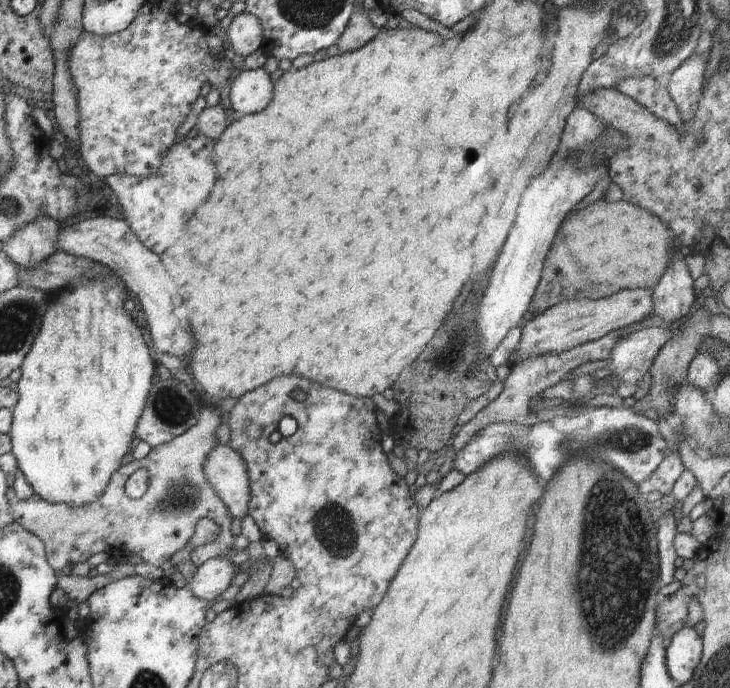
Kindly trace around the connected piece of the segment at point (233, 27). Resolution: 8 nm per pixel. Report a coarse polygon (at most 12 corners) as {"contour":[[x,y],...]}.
{"contour":[[246,12],[232,20],[226,34],[234,54],[260,51],[262,26]]}

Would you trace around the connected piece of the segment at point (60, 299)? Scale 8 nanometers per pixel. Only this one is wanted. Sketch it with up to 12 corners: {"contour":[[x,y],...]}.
{"contour":[[105,265],[58,290],[9,433],[44,501],[95,502],[154,362]]}

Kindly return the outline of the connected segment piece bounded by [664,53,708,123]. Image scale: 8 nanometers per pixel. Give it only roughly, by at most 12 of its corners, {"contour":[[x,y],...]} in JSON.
{"contour":[[708,53],[664,81],[684,123],[695,118]]}

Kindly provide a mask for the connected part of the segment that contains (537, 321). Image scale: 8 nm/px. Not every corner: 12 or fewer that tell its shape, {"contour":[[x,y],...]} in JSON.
{"contour":[[653,290],[573,299],[521,328],[512,367],[653,315]]}

